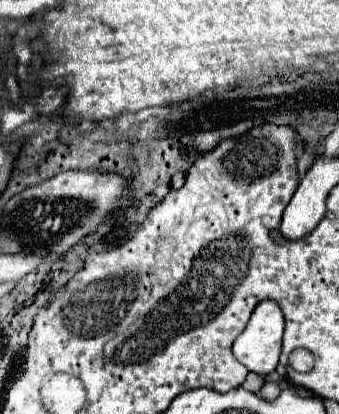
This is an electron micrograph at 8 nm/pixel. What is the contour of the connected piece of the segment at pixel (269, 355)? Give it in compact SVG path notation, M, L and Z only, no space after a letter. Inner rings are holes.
M263 301L255 307L245 331L235 339L233 355L249 371L257 375L269 375L277 369L281 355L281 339L283 339L283 313L275 301Z

